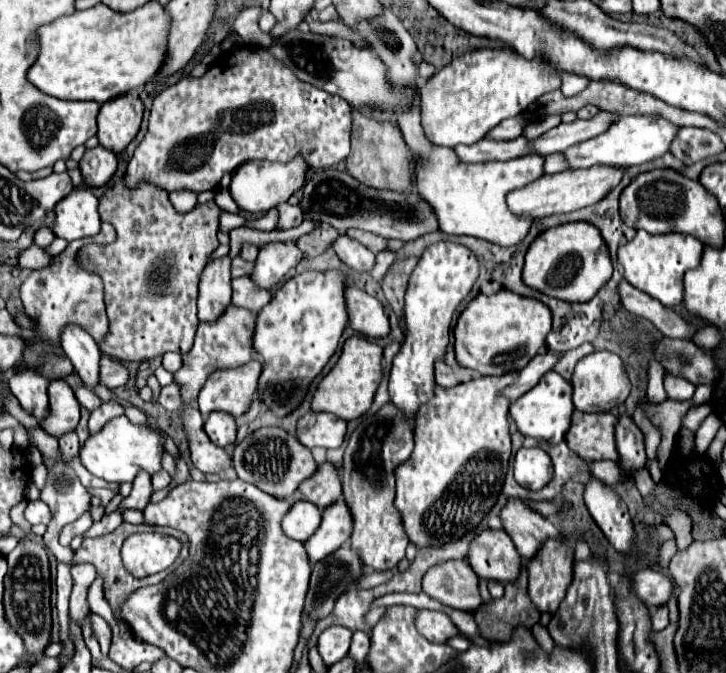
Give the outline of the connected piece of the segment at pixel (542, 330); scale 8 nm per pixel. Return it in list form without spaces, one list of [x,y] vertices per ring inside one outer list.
[[[499,289],[493,295],[477,295],[459,315],[455,325],[455,357],[463,367],[477,371],[479,375],[503,375],[521,371],[539,351],[545,347],[545,337],[551,331],[551,309],[533,297],[517,295],[509,289]]]

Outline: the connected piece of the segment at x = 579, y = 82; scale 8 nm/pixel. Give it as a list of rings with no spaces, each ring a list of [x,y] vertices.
[[[561,71],[561,73],[557,73],[557,77],[561,79],[561,91],[563,91],[563,95],[577,95],[579,91],[583,91],[585,87],[587,87],[587,79],[585,77],[579,77],[579,75],[573,75],[573,73],[565,73],[565,71]]]

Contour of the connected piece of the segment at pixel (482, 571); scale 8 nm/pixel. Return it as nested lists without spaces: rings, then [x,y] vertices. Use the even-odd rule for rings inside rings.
[[[485,529],[471,541],[469,563],[481,579],[499,583],[517,579],[519,567],[523,567],[511,537],[505,531],[495,529]]]

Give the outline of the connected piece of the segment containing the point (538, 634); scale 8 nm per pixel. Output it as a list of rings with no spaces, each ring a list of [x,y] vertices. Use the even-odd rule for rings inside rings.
[[[537,623],[533,626],[532,632],[541,648],[546,653],[551,653],[555,647],[555,642],[550,636],[548,629],[546,627],[543,627],[540,623]]]

